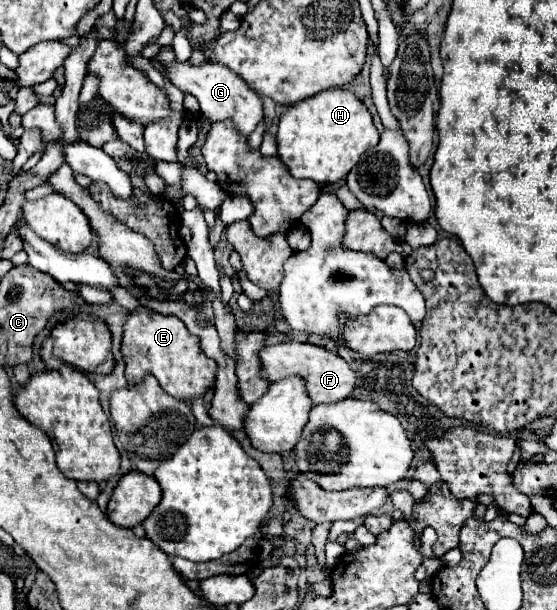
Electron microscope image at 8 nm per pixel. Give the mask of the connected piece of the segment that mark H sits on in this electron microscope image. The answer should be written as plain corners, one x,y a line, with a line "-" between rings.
334,88
318,92
316,96
302,100
294,106
290,106
282,116
278,124
278,156
288,166
290,174
296,178
308,178
316,184
332,184
338,180
344,180
348,172
358,164
360,156
378,144
380,132
374,126
374,116
368,112
368,108
362,104
360,98
356,98
350,90

